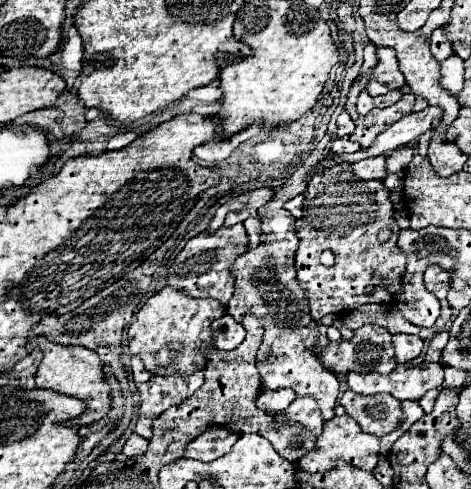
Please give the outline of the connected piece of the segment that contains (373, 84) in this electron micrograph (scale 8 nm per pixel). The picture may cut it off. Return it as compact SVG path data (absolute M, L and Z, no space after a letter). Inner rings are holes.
M377 47L377 65L373 77L367 81L367 91L371 95L383 95L391 89L399 89L403 83L405 79L399 71L395 51L391 47Z

